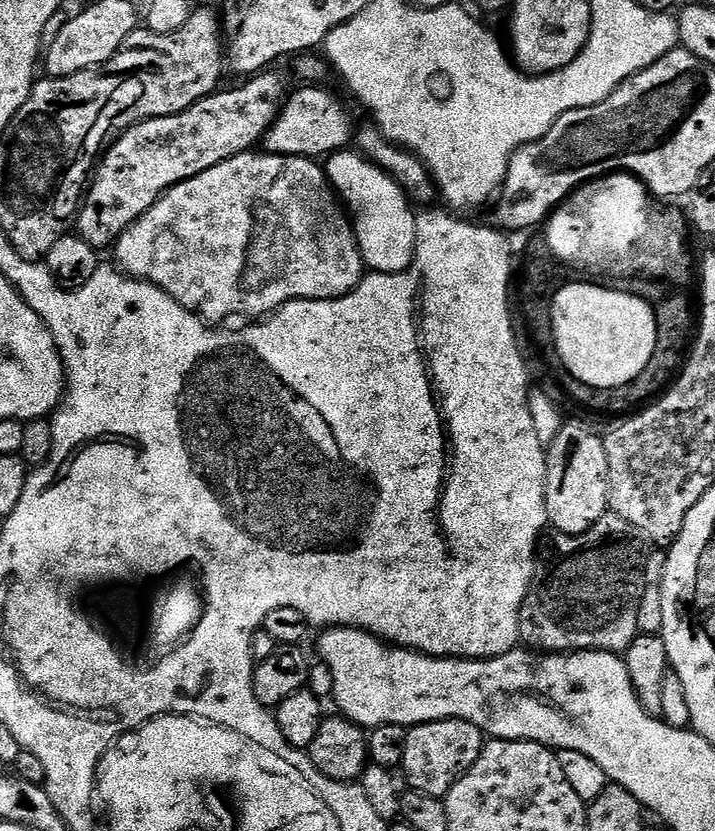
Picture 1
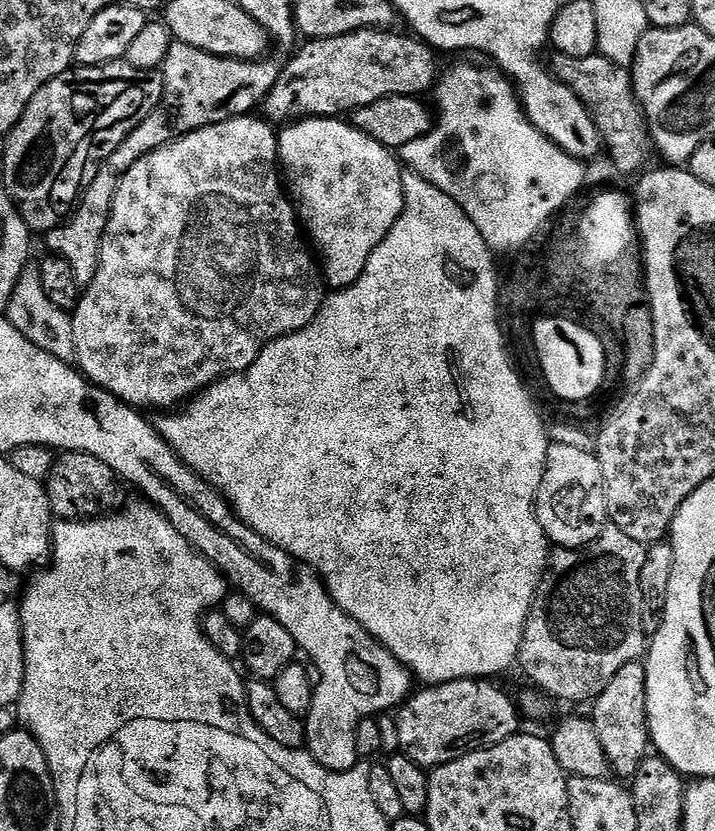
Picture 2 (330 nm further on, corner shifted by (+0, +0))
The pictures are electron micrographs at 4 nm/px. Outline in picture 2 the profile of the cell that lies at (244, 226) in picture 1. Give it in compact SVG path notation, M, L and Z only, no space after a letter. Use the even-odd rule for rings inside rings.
M252 114L236 116L233 120L199 128L197 132L155 148L153 152L134 162L134 166L130 166L130 170L116 187L112 212L106 222L106 234L102 238L98 274L94 274L94 282L90 287L83 289L80 302L71 317L74 326L75 367L85 380L106 390L111 396L117 396L123 404L130 404L137 410L179 409L185 402L209 388L214 381L235 372L245 372L271 340L302 330L316 317L324 304L326 284L322 279L321 269L317 261L316 264L312 261L313 253L298 223L297 205L290 199L282 183L282 172L278 167L280 141L277 129L267 119L255 120L256 118Z

